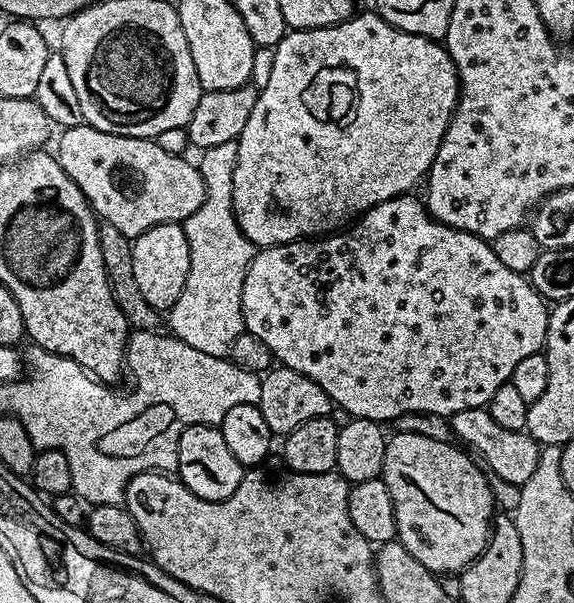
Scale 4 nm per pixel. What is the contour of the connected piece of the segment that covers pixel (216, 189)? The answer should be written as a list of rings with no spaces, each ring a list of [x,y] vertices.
[[[237,141],[211,145],[211,149],[201,151],[199,157],[205,196],[203,205],[199,205],[199,209],[195,209],[195,213],[191,213],[191,217],[187,217],[183,224],[191,253],[191,269],[187,273],[187,285],[183,285],[183,293],[179,293],[179,299],[237,299],[237,295],[243,297],[243,281],[255,254],[253,242],[245,236],[233,212],[233,178],[235,161],[239,157]]]

